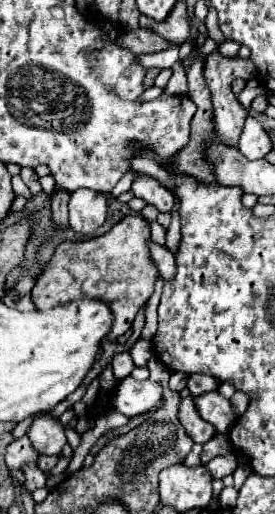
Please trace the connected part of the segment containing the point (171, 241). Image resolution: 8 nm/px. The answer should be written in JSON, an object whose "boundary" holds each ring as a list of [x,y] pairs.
{"boundary":[[[175,197],[175,207],[173,207],[173,211],[171,211],[171,225],[169,225],[169,229],[167,229],[167,249],[171,251],[171,253],[175,253],[177,251],[177,245],[179,245],[179,239],[181,239],[181,233],[179,233],[179,205],[181,205],[181,201],[179,201],[179,197]]]}

